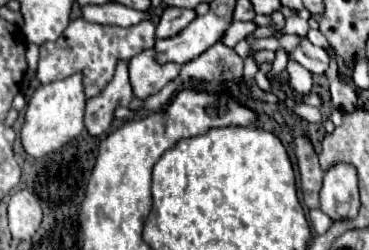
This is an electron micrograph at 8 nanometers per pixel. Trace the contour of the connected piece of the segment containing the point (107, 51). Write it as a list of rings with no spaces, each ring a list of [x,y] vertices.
[[[76,18],[68,24],[68,28],[62,32],[62,36],[56,42],[44,42],[40,46],[40,60],[38,60],[36,78],[40,84],[50,84],[54,80],[66,78],[74,72],[80,72],[86,98],[94,98],[112,80],[116,64],[120,60],[128,62],[132,56],[152,48],[154,40],[156,40],[154,24],[148,20],[144,20],[136,26],[130,26],[130,28],[120,28],[120,26],[92,24],[84,18]]]

